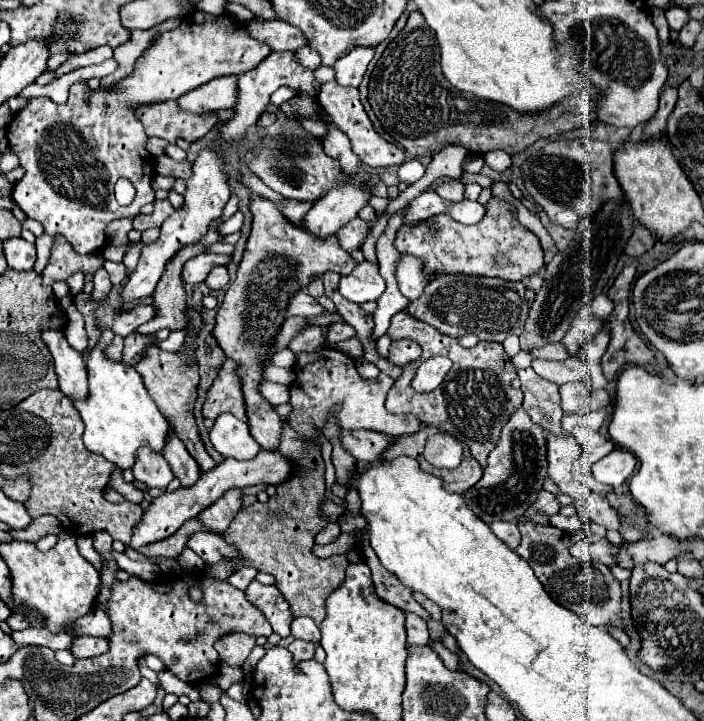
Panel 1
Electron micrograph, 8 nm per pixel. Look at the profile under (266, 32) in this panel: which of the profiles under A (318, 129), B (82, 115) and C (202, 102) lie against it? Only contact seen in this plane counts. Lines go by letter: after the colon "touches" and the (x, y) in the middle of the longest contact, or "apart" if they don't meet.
A: apart
B: touches (256, 37)
C: apart

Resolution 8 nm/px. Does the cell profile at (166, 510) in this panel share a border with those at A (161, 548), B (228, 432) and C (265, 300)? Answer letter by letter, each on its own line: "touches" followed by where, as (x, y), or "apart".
A: touches (169, 535)
B: touches (244, 459)
C: touches (270, 449)

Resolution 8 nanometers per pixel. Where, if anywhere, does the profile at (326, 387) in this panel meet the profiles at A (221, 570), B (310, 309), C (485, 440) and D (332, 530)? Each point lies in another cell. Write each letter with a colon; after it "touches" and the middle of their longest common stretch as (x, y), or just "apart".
A: touches (299, 433)
B: apart
C: touches (400, 413)
D: apart

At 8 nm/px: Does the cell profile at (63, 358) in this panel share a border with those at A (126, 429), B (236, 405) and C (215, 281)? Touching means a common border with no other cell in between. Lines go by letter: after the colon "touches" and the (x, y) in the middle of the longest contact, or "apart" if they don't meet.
A: touches (87, 381)
B: apart
C: apart

